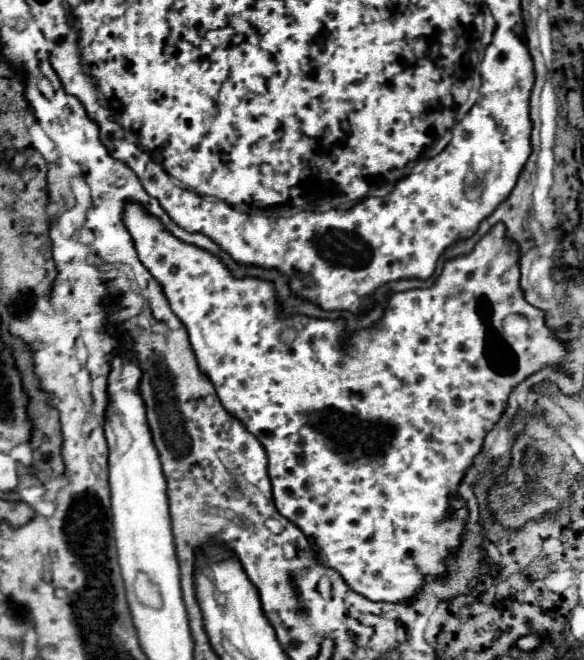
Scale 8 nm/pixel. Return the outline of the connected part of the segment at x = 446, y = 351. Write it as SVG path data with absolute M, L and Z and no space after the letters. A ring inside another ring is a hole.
M127 200L123 210L123 224L127 232L133 238L137 256L141 264L151 272L151 276L161 284L165 298L169 300L169 306L173 314L185 324L191 348L195 352L195 358L199 362L201 372L213 382L215 392L223 404L223 408L237 418L265 448L269 464L267 472L273 486L273 502L281 516L285 516L289 522L293 522L309 540L315 540L313 552L319 564L333 568L341 574L345 584L373 600L373 602L393 602L393 604L409 604L413 598L417 598L423 590L425 578L439 578L447 576L447 560L459 550L461 536L465 532L465 526L469 522L469 510L465 506L465 500L457 494L457 488L461 480L465 478L467 470L473 466L475 456L483 450L483 442L487 432L495 428L501 414L507 410L509 394L515 386L519 386L525 378L533 376L535 372L551 366L559 372L565 370L565 358L567 358L567 342L563 342L555 330L551 330L545 324L545 312L537 306L529 304L525 300L525 294L519 286L521 280L521 268L519 268L519 244L507 236L505 224L495 224L469 254L451 258L445 262L443 272L435 280L431 288L415 288L407 292L389 292L389 302L385 306L385 312L381 320L367 328L367 330L355 330L353 334L347 334L345 320L323 320L323 318L309 318L303 314L297 316L279 316L281 306L277 302L275 286L269 280L261 278L235 278L231 270L211 252L185 244L179 238L175 238L163 222L149 214L145 206L139 202ZM509 314L521 314L529 320L529 330L525 336L507 336L503 332L503 320Z

